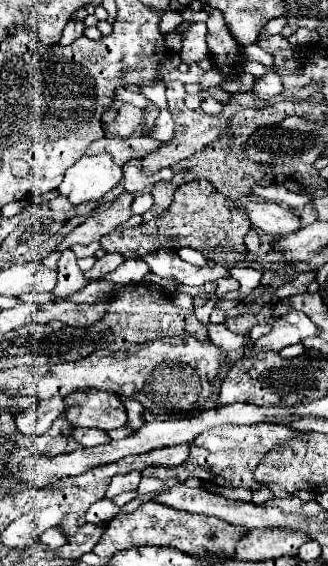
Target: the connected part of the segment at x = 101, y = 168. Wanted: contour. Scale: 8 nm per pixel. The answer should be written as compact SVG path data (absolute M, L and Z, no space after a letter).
M109 153L83 155L75 165L65 171L59 193L65 195L73 205L99 201L121 181L121 177L123 169L115 165Z

